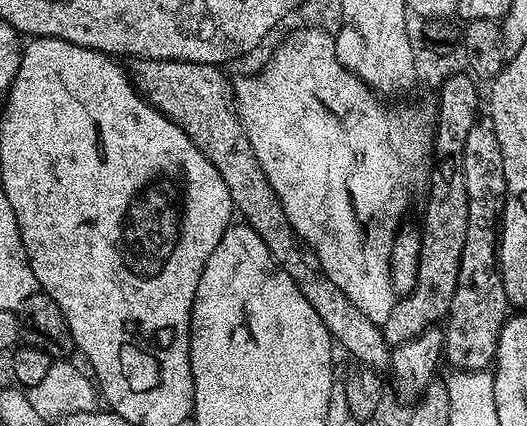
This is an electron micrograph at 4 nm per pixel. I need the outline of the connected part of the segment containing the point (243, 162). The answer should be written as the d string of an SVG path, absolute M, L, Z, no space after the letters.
M131 58L126 61L126 71L132 84L143 99L150 102L162 116L167 116L217 166L217 174L225 178L225 186L229 186L231 203L234 211L239 212L242 219L269 246L273 258L283 267L285 274L297 282L297 290L317 310L317 318L325 322L332 341L339 344L352 357L352 361L367 364L370 368L383 370L391 363L390 344L385 342L383 329L373 323L337 286L323 273L317 254L308 244L304 244L293 230L281 202L275 191L269 186L269 178L265 178L265 170L257 162L257 154L249 142L239 118L239 110L235 102L235 90L232 81L222 67L217 64L194 64L184 60L144 60Z

